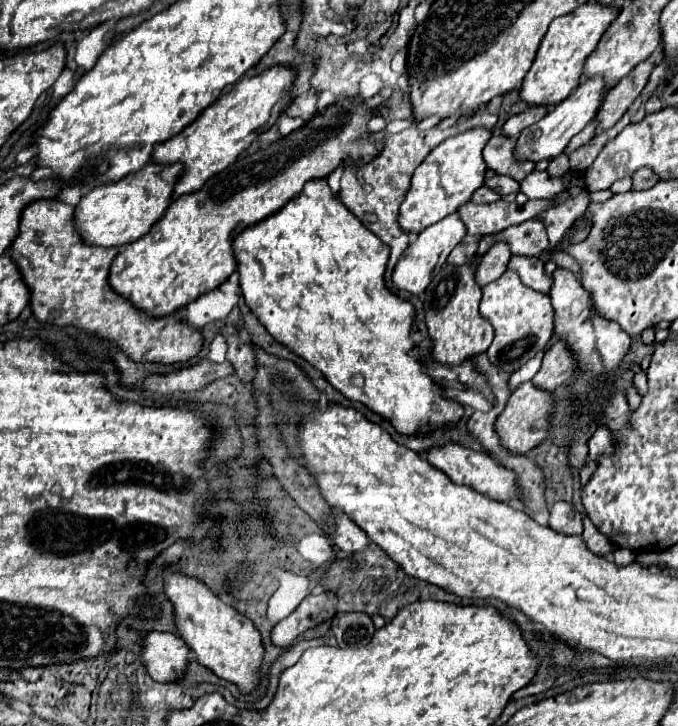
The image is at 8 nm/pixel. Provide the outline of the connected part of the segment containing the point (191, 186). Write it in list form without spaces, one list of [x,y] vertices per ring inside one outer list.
[[[274,66],[260,76],[244,76],[230,88],[230,92],[222,94],[218,102],[208,106],[190,126],[186,126],[182,132],[168,138],[166,142],[156,144],[152,152],[152,162],[182,164],[182,174],[176,180],[174,196],[200,190],[208,178],[234,164],[238,154],[246,150],[260,132],[268,130],[288,108],[292,80],[292,70],[284,66]]]

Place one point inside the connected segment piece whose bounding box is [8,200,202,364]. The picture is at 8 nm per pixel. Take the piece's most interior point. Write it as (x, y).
(68, 282)

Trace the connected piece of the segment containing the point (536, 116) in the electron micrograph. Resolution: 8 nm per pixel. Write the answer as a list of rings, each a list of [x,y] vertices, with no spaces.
[[[532,106],[530,110],[520,112],[520,114],[512,116],[512,118],[508,118],[506,124],[502,126],[502,136],[516,140],[516,136],[518,136],[526,126],[530,126],[530,124],[538,122],[540,118],[544,118],[546,112],[548,112],[548,110],[546,110],[544,106]]]

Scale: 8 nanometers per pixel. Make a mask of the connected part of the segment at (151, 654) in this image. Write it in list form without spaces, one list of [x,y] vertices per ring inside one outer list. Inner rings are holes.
[[[148,632],[140,650],[142,664],[158,682],[176,680],[188,660],[188,646],[172,632]]]

